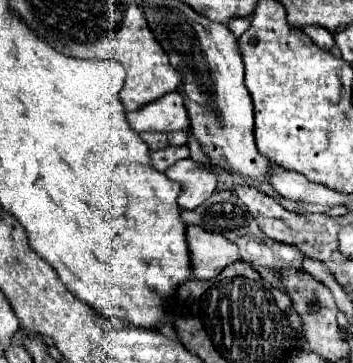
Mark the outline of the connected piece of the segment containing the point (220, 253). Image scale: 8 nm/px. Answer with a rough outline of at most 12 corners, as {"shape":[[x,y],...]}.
{"shape":[[198,226],[186,228],[192,276],[216,278],[240,260],[232,242]]}

